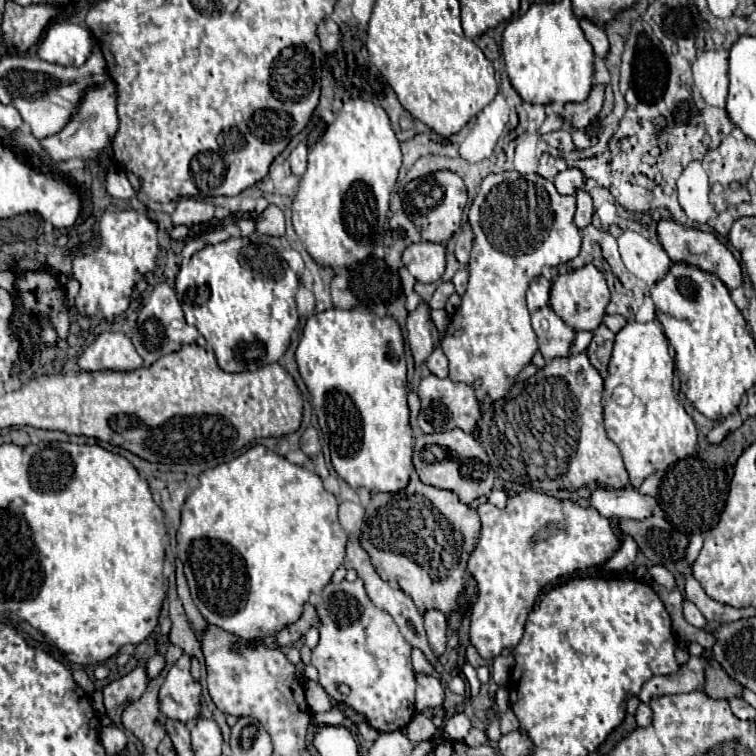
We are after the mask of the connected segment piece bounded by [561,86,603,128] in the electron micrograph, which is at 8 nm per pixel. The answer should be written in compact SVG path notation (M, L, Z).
M593 86L589 98L581 104L565 104L561 118L565 122L569 122L571 128L587 128L589 122L593 118L597 118L597 114L601 112L603 106L603 88L601 86Z

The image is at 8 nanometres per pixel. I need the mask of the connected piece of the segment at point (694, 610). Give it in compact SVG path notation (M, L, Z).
M685 600L685 602L683 602L683 612L685 612L685 620L687 620L689 624L693 624L693 626L697 626L697 628L705 628L705 626L707 626L705 616L699 612L699 608L697 608L693 602Z

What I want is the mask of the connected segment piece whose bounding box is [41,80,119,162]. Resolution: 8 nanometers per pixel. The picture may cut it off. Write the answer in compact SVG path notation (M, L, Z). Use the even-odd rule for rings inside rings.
M107 80L101 88L91 88L83 98L77 116L73 116L73 120L61 132L41 140L41 146L53 162L63 162L69 158L93 160L113 142L117 128L119 128L119 118L115 108L115 86L111 80Z

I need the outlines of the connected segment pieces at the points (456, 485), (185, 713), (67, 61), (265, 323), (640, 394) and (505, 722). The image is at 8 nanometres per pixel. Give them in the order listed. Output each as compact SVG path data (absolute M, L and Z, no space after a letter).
M455 428L451 432L419 434L415 438L413 464L421 482L437 488L449 488L457 492L465 504L471 504L479 496L487 496L495 482L495 472L489 466L487 452L471 434L465 434L461 428Z
M183 654L167 672L159 688L159 710L171 720L187 724L199 718L201 712L201 684L189 672L191 658Z
M59 20L49 24L43 42L39 44L37 56L51 64L81 66L95 45L95 38L87 28Z
M257 236L229 238L195 252L175 280L185 320L205 336L225 372L257 370L277 362L299 322L295 292L297 274L281 254Z
M629 320L617 334L613 354L607 366L605 376L605 392L603 392L603 418L607 436L619 446L625 468L629 472L629 480L633 488L639 488L645 478L649 478L657 470L665 470L675 462L693 454L697 446L697 430L691 416L679 404L677 394L673 392L673 358L669 356L667 338L655 322L635 322Z
M510 709L501 718L500 730L501 734L505 735L509 732L515 731L519 728L519 722L514 715L513 711Z

